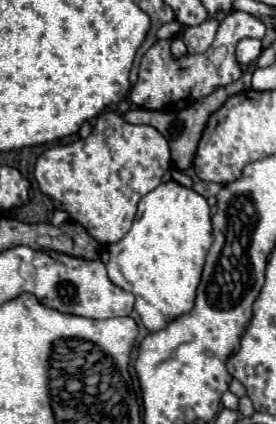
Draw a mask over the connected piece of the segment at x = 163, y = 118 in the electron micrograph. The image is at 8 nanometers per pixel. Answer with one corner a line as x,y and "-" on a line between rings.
243,73
241,79
237,79
235,83
225,85
225,87
217,89
215,93
211,93
211,95
207,95
207,97
201,97
199,101
191,103
191,105
185,107
183,111
167,113
167,111
131,109
131,111
127,111
123,117
125,117
125,121
129,121
129,123
147,123
147,125
153,125
157,131
161,131
163,137
169,141
173,163
175,163
179,169
187,169
187,167
193,163
193,155
195,155
197,143
199,143
199,139
201,139
201,133
203,133
203,129
205,129
205,123
207,123
209,115
211,115
213,111
217,111
217,109
227,101
227,97
231,97
231,95
235,95
235,93
241,93
241,91
247,91
247,89
251,89
251,73

